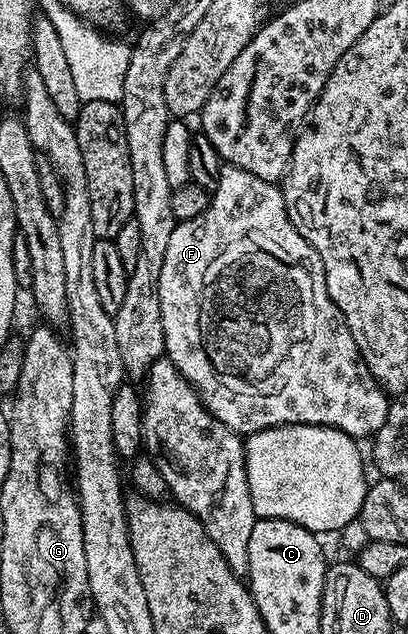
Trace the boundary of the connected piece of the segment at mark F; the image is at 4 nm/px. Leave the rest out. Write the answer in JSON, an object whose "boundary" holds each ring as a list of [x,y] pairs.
{"boundary":[[[224,166],[219,172],[219,184],[213,188],[211,195],[211,203],[205,209],[205,213],[201,213],[192,219],[180,219],[176,222],[173,233],[170,234],[169,245],[166,246],[165,261],[162,262],[161,279],[160,279],[160,305],[161,305],[161,325],[164,326],[164,352],[166,358],[171,360],[175,368],[191,382],[195,391],[201,398],[203,403],[209,409],[213,417],[217,417],[217,421],[221,421],[230,431],[239,432],[240,436],[246,437],[252,435],[254,431],[261,429],[269,429],[270,427],[280,427],[286,423],[308,423],[309,425],[325,425],[326,427],[336,427],[341,429],[347,435],[356,437],[374,436],[376,431],[381,429],[381,425],[385,425],[385,417],[387,416],[387,408],[389,406],[389,396],[383,390],[383,386],[375,380],[373,373],[369,373],[369,369],[365,365],[365,361],[361,357],[361,353],[357,349],[357,341],[353,341],[353,333],[349,333],[349,325],[345,321],[343,314],[337,309],[337,305],[333,305],[333,301],[327,292],[325,285],[325,269],[321,257],[317,253],[317,249],[313,249],[313,245],[309,245],[309,241],[305,241],[305,237],[301,237],[301,233],[297,233],[297,229],[293,225],[293,221],[289,221],[289,213],[285,209],[285,201],[283,200],[283,192],[276,184],[265,181],[261,177],[257,177],[253,173],[249,173],[240,167]]]}

